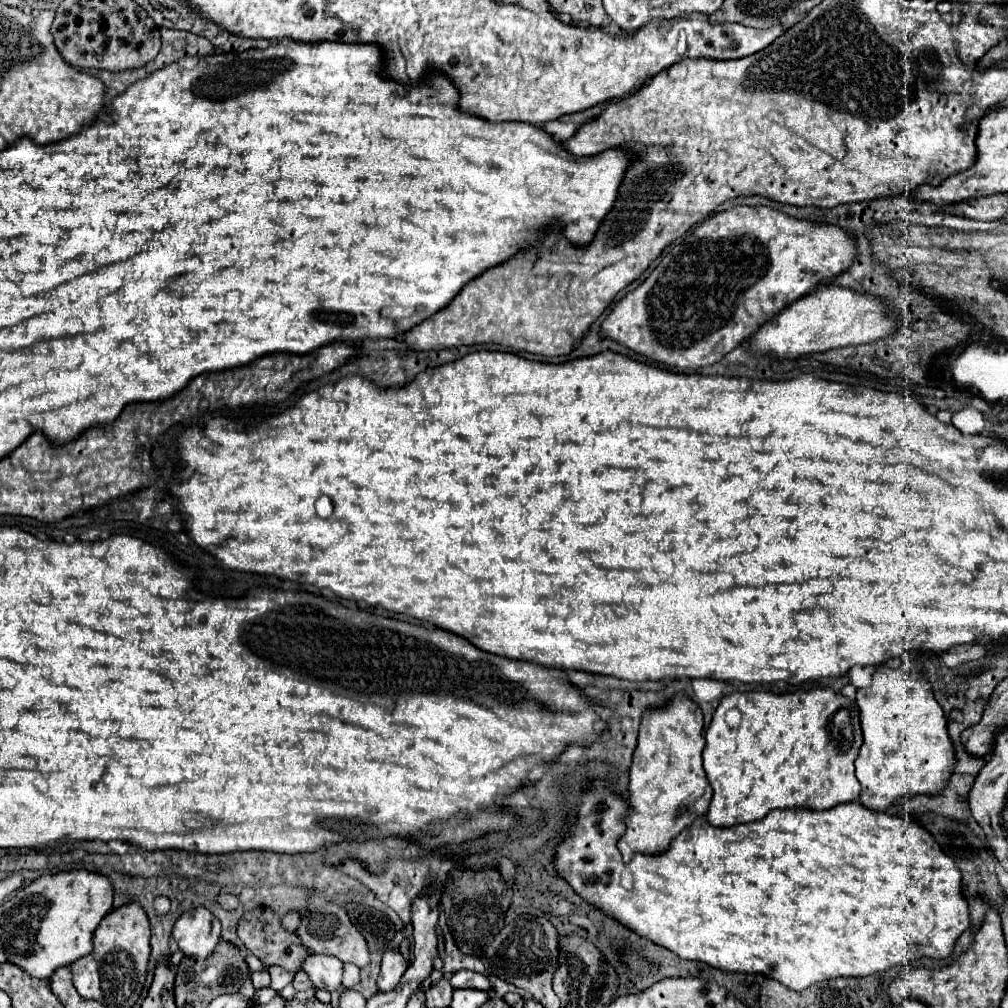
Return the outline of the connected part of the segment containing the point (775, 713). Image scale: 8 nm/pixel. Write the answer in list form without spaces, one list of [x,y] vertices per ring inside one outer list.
[[[829,688],[779,696],[769,692],[729,694],[717,706],[713,722],[705,732],[705,740],[703,766],[713,788],[713,798],[705,814],[709,824],[755,822],[767,816],[773,808],[829,810],[845,802],[855,802],[861,794],[853,766],[863,742],[859,710],[855,702]]]

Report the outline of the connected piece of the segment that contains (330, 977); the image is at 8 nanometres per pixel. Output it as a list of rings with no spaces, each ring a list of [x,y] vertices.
[[[311,954],[303,962],[303,970],[309,974],[309,978],[317,990],[327,990],[327,992],[341,990],[343,964],[335,956]]]

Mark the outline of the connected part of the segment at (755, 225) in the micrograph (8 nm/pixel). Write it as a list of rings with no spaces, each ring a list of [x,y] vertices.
[[[733,206],[713,214],[683,236],[681,242],[675,242],[647,280],[615,304],[611,314],[603,320],[601,332],[649,360],[679,370],[711,366],[789,302],[817,288],[821,280],[833,280],[847,270],[855,260],[855,246],[855,236],[835,224],[793,218],[771,206]]]

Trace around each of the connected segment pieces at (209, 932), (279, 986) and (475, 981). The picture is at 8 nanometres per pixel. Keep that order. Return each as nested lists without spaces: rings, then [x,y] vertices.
[[[195,908],[179,916],[171,930],[171,938],[185,956],[207,958],[221,940],[219,932],[219,920],[207,908]]]
[[[273,966],[273,968],[269,968],[269,974],[271,977],[270,987],[276,992],[280,992],[284,987],[292,983],[296,973]]]
[[[459,970],[449,978],[453,988],[475,988],[475,990],[489,990],[491,984],[483,974],[469,972],[469,970]]]

